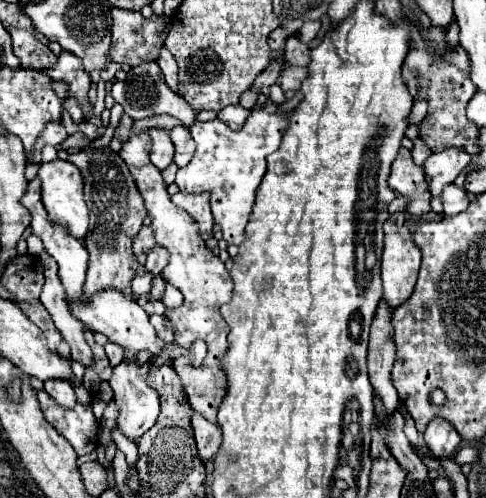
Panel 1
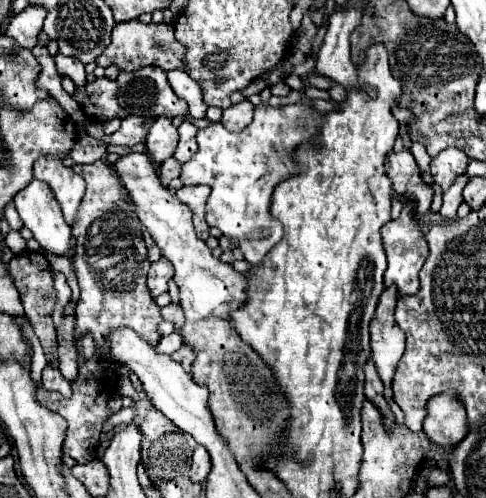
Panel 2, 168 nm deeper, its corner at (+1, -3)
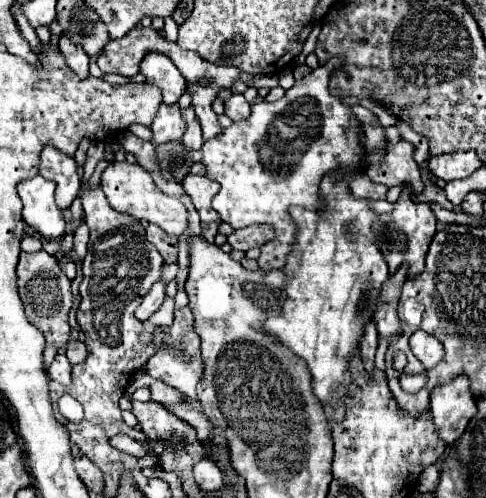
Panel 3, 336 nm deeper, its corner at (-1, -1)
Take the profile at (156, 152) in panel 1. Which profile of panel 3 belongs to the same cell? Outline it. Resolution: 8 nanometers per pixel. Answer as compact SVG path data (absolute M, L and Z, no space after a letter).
M162 104L152 122L152 144L164 144L168 140L180 140L184 134L184 118L178 104Z

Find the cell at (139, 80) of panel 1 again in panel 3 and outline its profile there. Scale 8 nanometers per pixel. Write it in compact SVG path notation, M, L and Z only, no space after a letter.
M160 52L148 54L140 64L140 72L146 76L148 84L154 84L162 90L166 104L176 104L186 88L184 76L178 72L172 60Z

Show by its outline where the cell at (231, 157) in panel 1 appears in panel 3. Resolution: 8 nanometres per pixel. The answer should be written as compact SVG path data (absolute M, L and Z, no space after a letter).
M336 58L318 66L300 82L294 82L278 102L256 100L248 120L234 122L218 138L204 142L202 162L206 166L206 176L222 186L212 200L212 208L234 228L270 224L276 232L274 240L262 246L258 258L262 270L284 268L286 256L296 242L296 224L292 216L288 216L288 208L324 208L324 204L320 204L320 180L326 174L339 168L359 173L355 177L351 173L350 191L354 196L382 200L388 192L384 184L374 184L364 171L361 172L363 148L356 140L356 136L360 136L360 122L348 104L328 92L328 78L340 62L342 60Z

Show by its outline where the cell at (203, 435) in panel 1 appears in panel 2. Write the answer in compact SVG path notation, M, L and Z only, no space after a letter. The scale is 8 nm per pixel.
M198 446L192 456L192 468L190 468L190 478L194 482L204 482L210 472L210 456L206 454L204 446Z

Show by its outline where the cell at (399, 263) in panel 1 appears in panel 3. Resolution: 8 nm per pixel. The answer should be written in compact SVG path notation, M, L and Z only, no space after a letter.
M408 188L402 190L402 194L400 194L400 198L396 200L394 210L392 210L390 216L392 216L394 228L406 238L406 242L404 242L404 240L402 240L402 242L400 242L400 240L396 240L396 242L392 242L392 240L380 242L380 252L382 252L382 256L384 256L386 264L388 264L388 270L390 270L390 274L394 274L396 268L398 268L402 262L408 262L408 264L410 264L410 276L418 276L418 274L424 270L424 258L426 258L428 246L430 246L430 242L432 242L432 236L436 234L436 216L434 216L434 212L430 210L428 204L424 204L424 202L414 202Z

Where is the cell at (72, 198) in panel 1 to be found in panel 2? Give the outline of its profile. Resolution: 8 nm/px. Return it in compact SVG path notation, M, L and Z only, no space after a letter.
M40 156L34 162L34 178L44 180L52 188L52 192L64 212L66 222L70 226L74 226L78 220L78 208L80 208L84 188L86 188L84 178L78 176L72 168L64 166L60 160L46 158L46 156Z

